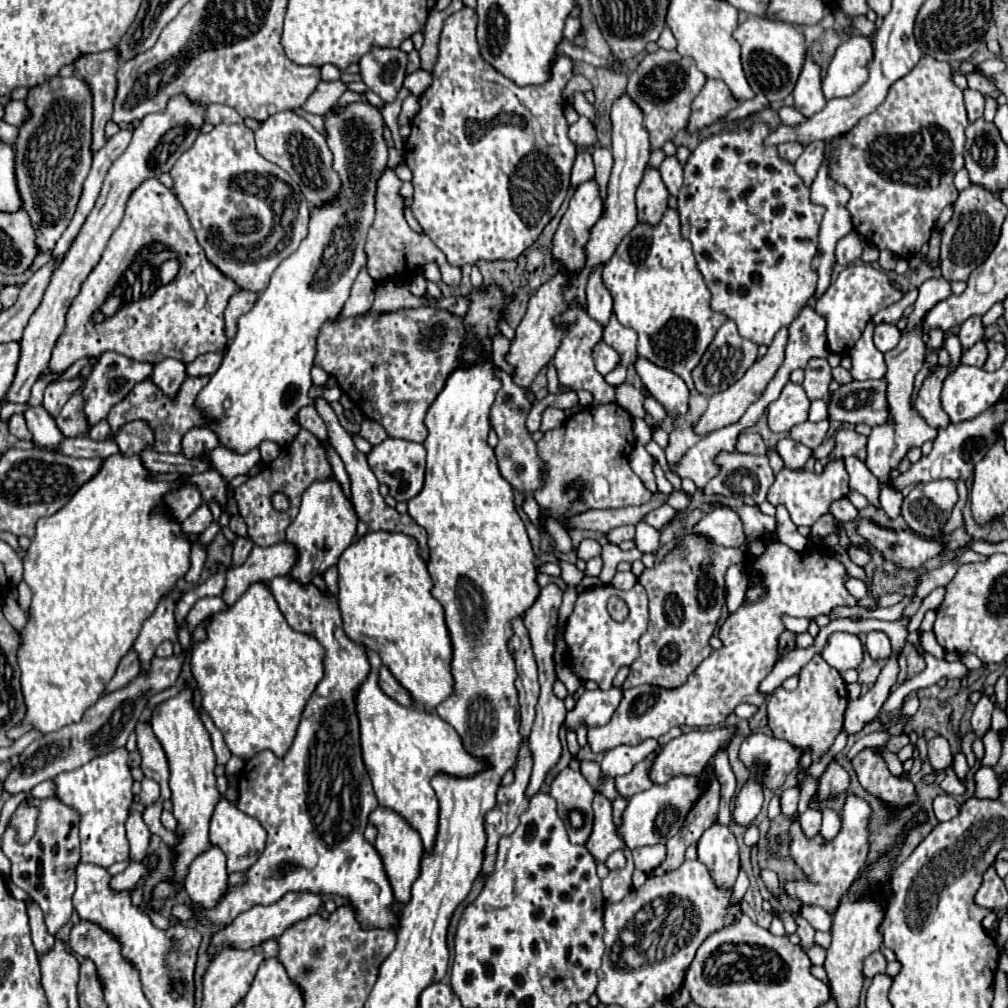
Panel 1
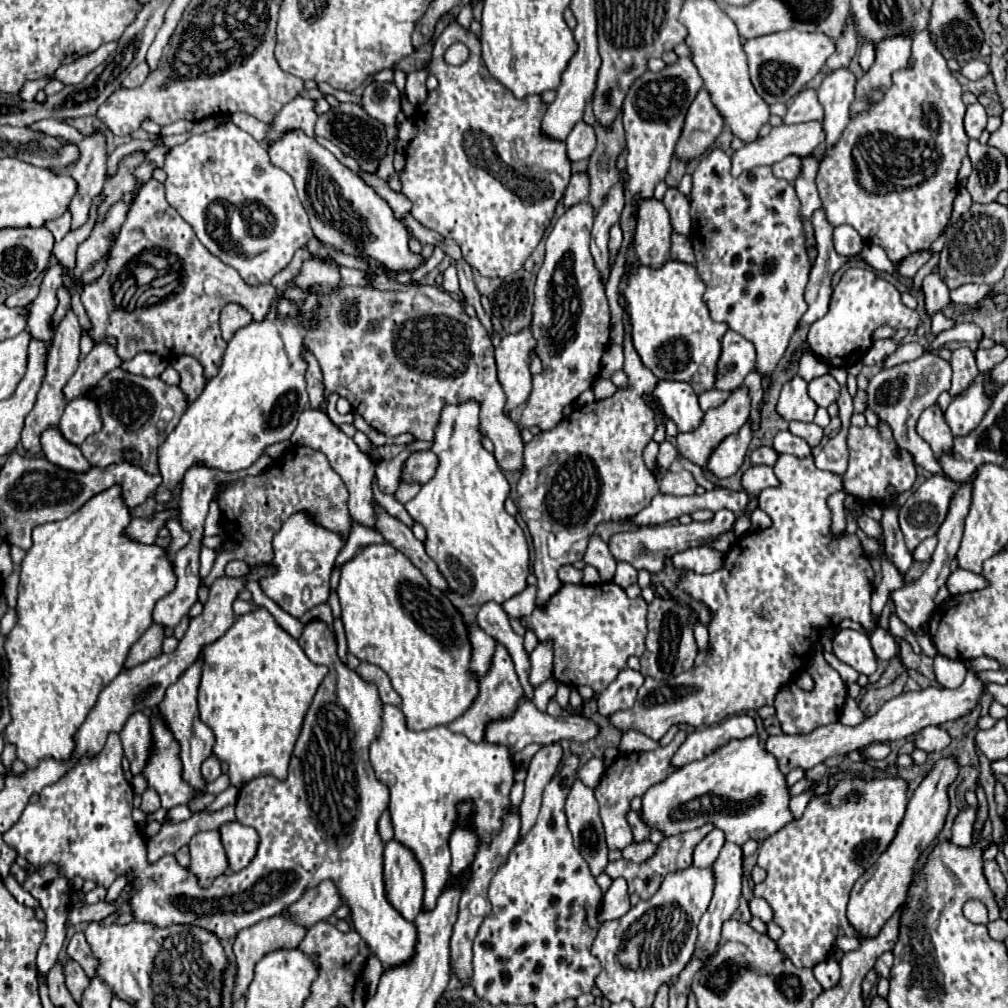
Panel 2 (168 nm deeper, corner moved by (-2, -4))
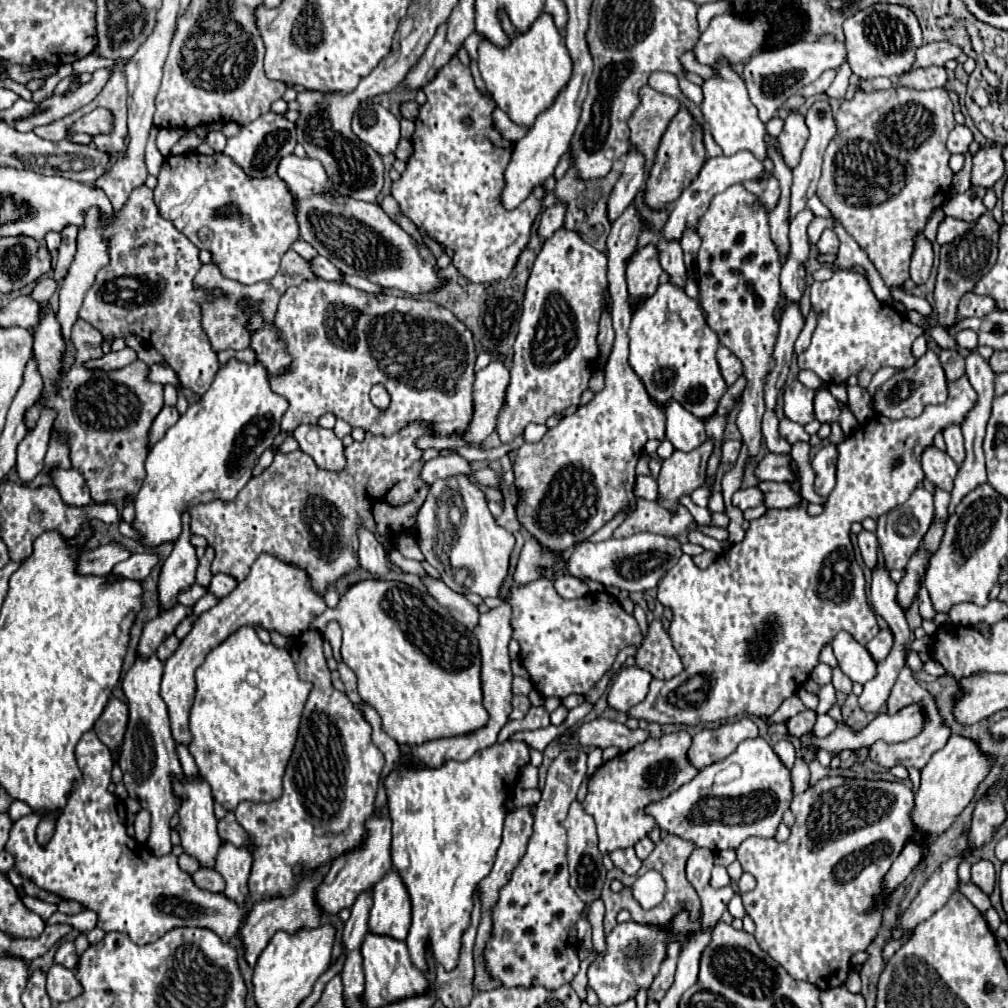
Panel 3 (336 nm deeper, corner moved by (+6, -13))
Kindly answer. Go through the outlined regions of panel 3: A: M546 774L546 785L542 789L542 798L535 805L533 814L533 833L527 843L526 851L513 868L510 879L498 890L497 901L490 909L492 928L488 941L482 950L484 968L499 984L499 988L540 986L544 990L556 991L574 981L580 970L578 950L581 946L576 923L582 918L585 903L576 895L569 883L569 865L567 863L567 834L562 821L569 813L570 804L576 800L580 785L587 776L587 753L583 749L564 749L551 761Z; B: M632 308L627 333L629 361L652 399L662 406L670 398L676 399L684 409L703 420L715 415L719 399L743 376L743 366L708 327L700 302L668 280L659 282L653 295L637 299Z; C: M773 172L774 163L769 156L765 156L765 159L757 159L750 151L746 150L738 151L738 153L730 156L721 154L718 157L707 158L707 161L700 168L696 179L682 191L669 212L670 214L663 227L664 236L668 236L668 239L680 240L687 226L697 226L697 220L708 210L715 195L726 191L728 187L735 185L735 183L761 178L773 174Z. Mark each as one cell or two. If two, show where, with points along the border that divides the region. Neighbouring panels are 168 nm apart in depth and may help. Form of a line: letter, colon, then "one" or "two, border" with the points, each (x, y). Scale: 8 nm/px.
A: one
B: two, border (720, 344), (717, 347), (715, 358), (723, 381), (728, 386)
C: one

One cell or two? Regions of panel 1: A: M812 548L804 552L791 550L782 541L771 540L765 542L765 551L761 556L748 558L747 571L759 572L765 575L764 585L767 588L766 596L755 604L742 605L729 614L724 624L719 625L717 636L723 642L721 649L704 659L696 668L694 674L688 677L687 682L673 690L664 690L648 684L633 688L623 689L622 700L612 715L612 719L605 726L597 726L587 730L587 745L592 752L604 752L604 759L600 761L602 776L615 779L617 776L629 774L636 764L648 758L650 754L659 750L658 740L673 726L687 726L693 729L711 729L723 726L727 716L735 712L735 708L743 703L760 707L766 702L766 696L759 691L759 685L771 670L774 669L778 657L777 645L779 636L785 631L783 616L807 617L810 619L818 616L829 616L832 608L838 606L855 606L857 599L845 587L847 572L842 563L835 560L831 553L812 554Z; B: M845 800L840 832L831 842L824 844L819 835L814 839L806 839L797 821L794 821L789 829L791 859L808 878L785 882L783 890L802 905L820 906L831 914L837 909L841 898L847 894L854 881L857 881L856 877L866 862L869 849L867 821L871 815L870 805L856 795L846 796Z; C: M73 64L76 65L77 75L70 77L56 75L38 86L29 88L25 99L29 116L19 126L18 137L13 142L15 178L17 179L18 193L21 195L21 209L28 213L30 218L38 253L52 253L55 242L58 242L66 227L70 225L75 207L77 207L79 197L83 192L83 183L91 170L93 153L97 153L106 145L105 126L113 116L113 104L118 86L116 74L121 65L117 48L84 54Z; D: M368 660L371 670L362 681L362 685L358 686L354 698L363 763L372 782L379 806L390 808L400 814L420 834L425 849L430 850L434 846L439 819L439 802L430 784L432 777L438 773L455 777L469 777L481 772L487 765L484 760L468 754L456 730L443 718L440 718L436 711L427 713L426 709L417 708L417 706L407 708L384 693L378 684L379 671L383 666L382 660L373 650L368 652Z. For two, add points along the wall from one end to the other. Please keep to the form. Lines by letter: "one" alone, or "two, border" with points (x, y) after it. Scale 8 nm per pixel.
A: two, border (656, 739), (643, 739), (635, 745), (616, 745), (605, 753)
B: one
C: two, border (77, 74), (89, 86), (92, 95), (92, 123), (90, 127), (90, 151), (92, 153)
D: one

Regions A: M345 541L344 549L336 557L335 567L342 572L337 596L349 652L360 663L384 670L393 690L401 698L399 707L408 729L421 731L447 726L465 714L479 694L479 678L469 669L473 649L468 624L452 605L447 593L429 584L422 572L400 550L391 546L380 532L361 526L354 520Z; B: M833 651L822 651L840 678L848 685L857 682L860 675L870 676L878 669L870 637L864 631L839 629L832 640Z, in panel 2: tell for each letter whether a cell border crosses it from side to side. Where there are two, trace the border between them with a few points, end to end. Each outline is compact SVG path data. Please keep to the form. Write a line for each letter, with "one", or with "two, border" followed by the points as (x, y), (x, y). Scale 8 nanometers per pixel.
A: two, border (388, 543), (372, 543), (363, 546), (341, 569)
B: two, border (833, 651), (842, 662), (848, 663), (860, 674)

